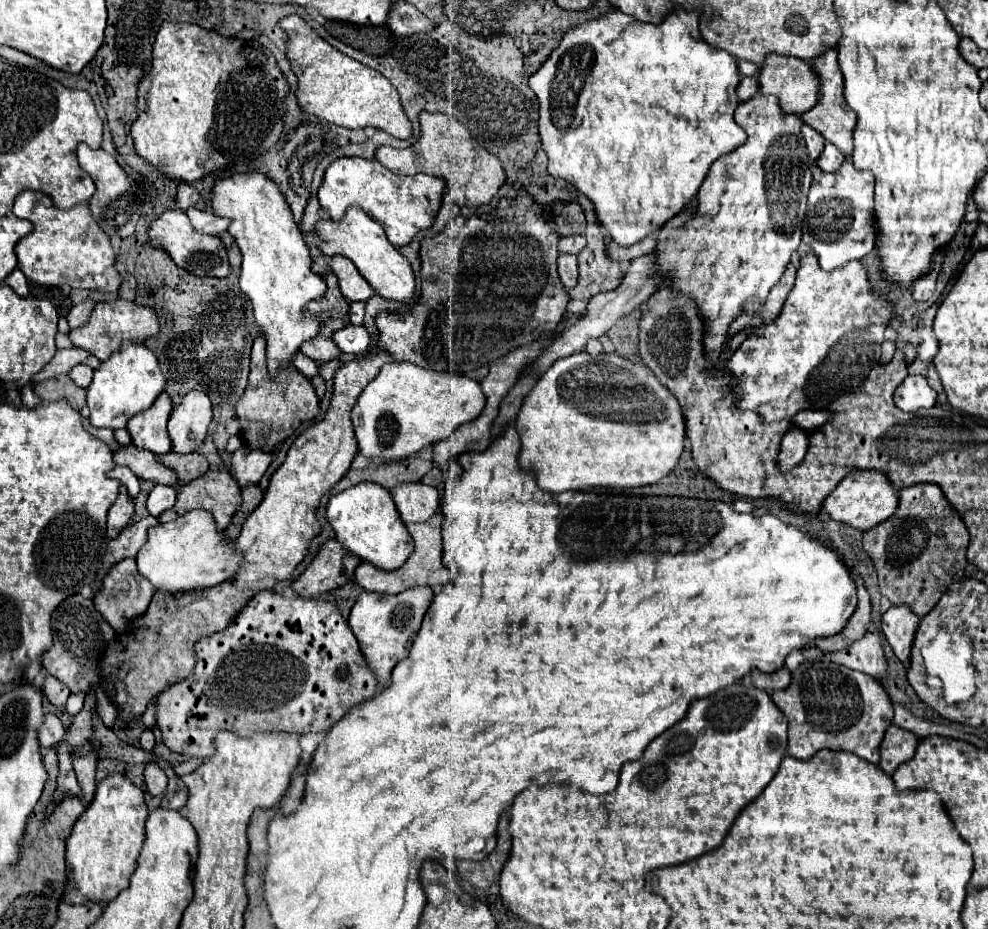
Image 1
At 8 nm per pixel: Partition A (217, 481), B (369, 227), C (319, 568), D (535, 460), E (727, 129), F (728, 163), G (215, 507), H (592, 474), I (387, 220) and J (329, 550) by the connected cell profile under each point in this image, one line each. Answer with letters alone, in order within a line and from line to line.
A G
B
C J
D H
E
F
I

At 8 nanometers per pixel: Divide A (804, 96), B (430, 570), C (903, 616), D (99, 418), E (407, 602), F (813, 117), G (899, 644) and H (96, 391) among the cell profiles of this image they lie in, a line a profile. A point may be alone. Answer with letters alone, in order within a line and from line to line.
A
B
C G
D H
E
F

